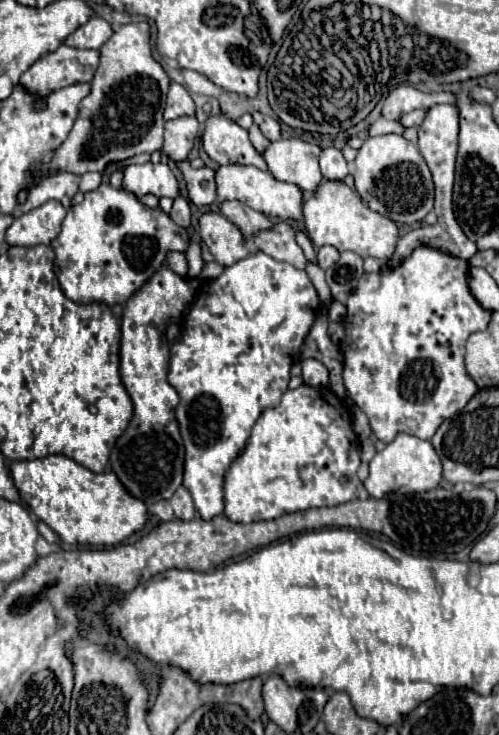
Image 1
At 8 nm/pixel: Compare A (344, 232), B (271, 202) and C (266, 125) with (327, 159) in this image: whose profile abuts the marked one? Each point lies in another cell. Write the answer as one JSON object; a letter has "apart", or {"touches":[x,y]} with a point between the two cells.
{"A":{"touches":[336,180]},"B":"apart","C":"apart"}

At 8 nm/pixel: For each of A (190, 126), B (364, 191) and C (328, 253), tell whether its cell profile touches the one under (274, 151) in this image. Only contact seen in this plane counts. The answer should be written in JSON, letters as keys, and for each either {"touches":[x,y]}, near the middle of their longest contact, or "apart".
{"A":"apart","B":"apart","C":"apart"}

